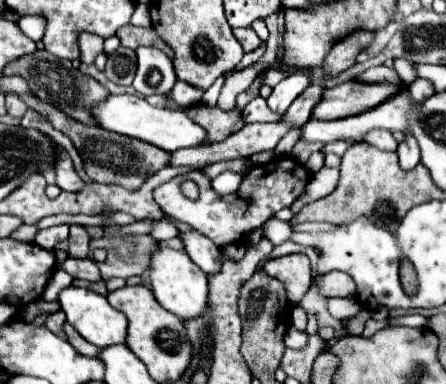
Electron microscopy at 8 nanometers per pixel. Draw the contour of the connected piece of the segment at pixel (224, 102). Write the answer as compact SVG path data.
M254 64L254 66L248 66L248 68L244 68L244 70L240 70L240 72L232 72L232 74L226 78L226 82L224 82L222 90L220 90L218 108L222 108L222 110L232 110L232 108L236 106L236 96L238 96L240 92L244 92L244 90L254 82L256 74L260 74L260 72L266 70L266 68L270 68L270 66Z

